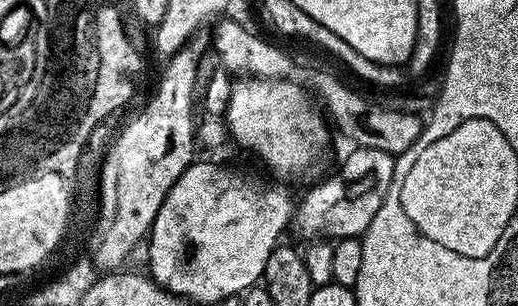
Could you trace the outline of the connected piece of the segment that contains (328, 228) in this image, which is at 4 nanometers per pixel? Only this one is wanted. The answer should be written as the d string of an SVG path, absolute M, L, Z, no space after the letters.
M354 147L351 155L343 161L343 175L334 175L318 183L306 196L297 200L292 216L292 231L303 235L306 241L337 241L357 239L365 235L372 217L380 213L384 197L392 185L395 156L380 149Z

